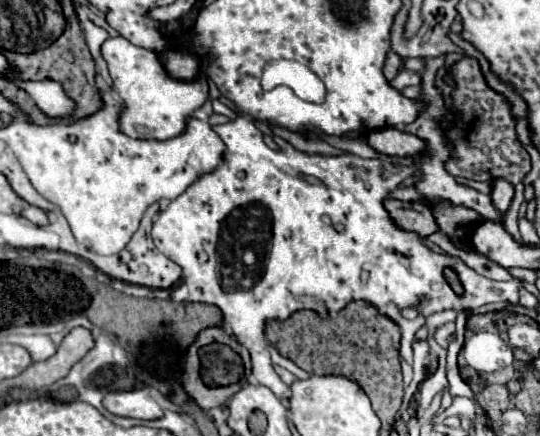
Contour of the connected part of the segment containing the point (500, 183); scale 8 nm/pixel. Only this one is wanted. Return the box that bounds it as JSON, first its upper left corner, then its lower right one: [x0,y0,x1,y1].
[491,179,515,213]

